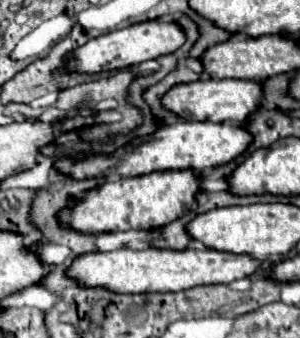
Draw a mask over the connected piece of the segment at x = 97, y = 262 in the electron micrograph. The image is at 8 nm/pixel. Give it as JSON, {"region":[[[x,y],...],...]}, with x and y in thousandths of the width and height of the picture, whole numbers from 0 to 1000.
{"region":[[[397,734],[370,746],[270,751],[223,793],[223,817],[283,852],[350,852],[390,870],[477,870],[477,864],[597,864],[670,840],[763,840],[797,822],[850,811],[857,763],[830,751],[757,751],[697,734],[663,740],[443,740]]]}

